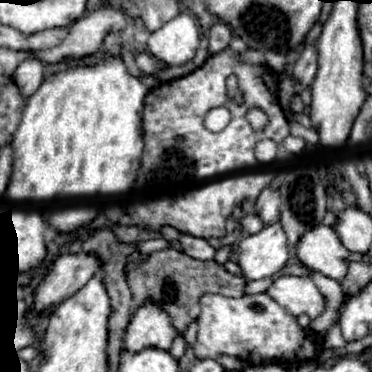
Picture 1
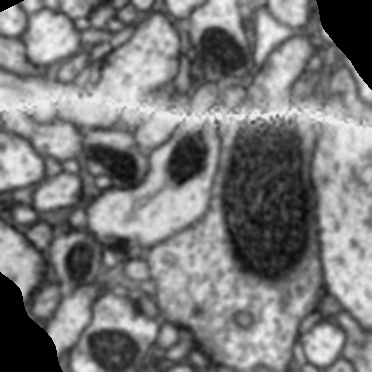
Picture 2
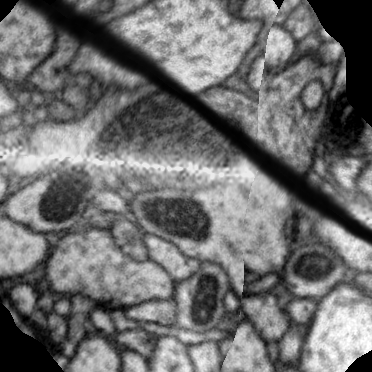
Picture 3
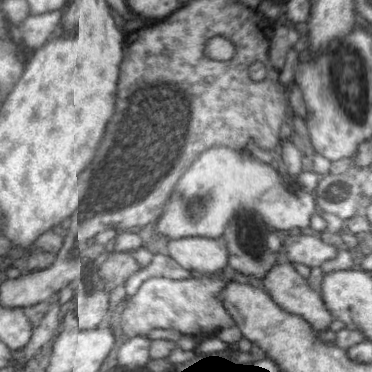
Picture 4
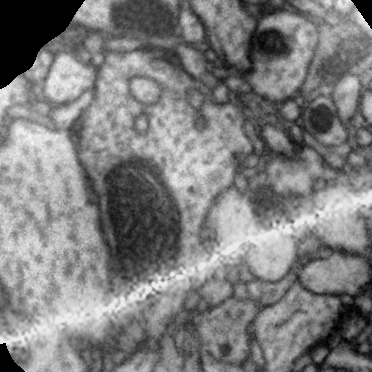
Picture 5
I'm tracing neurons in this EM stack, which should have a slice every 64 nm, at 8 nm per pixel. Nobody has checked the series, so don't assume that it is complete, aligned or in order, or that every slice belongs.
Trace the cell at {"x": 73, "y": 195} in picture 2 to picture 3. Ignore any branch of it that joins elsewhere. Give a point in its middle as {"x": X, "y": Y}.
{"x": 261, "y": 310}

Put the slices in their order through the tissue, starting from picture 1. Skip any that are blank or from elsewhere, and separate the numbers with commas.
1, 5, 4, 2, 3

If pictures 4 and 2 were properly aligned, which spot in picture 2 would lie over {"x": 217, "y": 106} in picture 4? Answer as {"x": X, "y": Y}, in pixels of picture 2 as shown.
{"x": 212, "y": 255}

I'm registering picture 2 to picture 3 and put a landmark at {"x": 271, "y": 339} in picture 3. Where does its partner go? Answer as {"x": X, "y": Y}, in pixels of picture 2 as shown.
{"x": 28, "y": 193}

